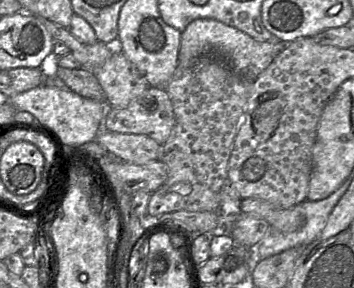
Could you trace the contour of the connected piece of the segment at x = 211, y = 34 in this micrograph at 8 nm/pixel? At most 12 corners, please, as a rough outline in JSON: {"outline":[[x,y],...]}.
{"outline":[[216,19],[181,32],[179,62],[211,56],[254,81],[288,43]]}

